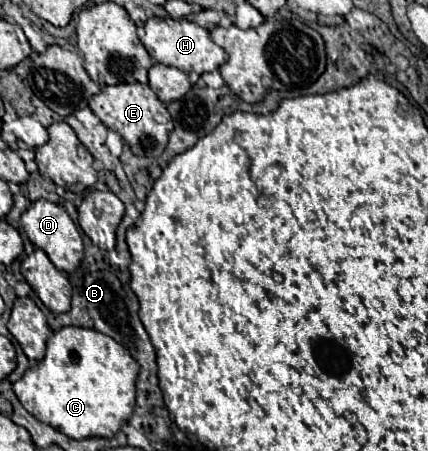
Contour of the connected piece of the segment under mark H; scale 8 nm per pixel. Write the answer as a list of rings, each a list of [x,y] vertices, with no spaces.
[[[151,18],[145,22],[143,26],[145,36],[141,38],[143,46],[147,48],[149,56],[159,62],[159,64],[167,64],[167,66],[175,66],[181,72],[189,74],[189,72],[213,72],[217,70],[221,64],[227,62],[227,52],[223,48],[219,48],[209,32],[201,26],[197,26],[195,22],[189,22],[185,18],[181,20],[173,20],[173,18]]]

